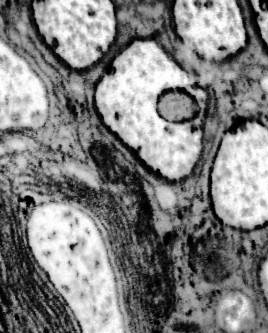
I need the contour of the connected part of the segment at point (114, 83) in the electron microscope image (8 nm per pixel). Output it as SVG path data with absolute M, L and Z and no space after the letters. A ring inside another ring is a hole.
M136 38L122 48L110 68L96 84L96 110L112 134L116 134L154 174L180 182L192 174L202 154L202 124L206 114L208 94L198 86L196 74L184 70L156 38ZM166 90L186 90L200 106L198 114L188 122L168 122L158 110L156 102Z

